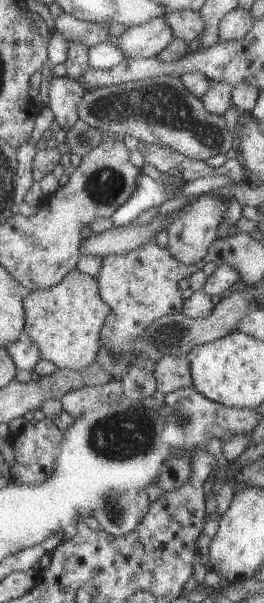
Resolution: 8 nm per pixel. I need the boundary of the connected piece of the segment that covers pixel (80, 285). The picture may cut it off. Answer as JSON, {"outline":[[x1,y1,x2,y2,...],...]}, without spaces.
{"outline":[[75,269,54,287,36,290,24,299,24,338,34,342,40,350,40,360,48,360,57,368,83,370,97,357,101,331,110,308,100,297,96,278]]}

